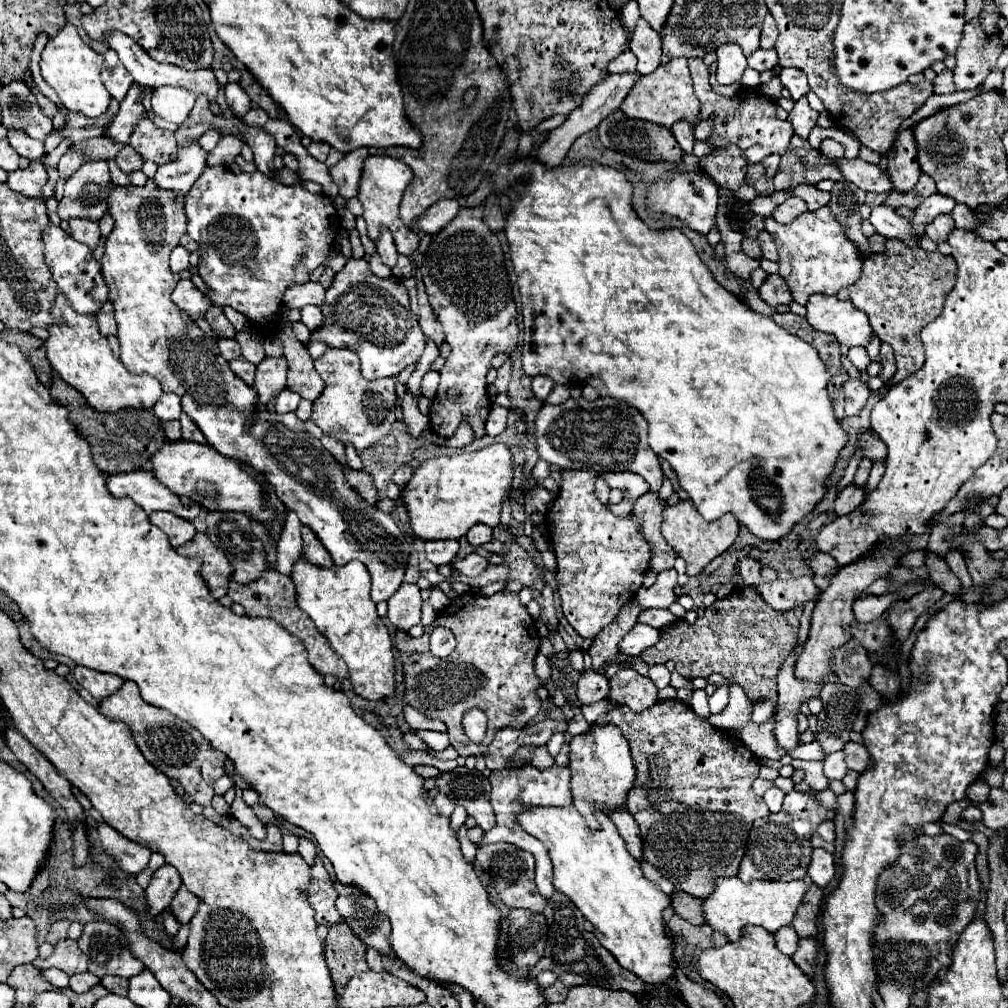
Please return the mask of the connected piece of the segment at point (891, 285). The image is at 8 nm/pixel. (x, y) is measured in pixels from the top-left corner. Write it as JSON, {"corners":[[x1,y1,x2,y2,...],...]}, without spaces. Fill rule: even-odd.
{"corners":[[896,238,886,240,884,252,866,258,862,276,850,286,850,302,866,312,880,340,896,340,896,374,890,378,890,384,898,384,922,368,924,348,920,330,942,312,946,294,954,286,954,276,956,266,952,256,908,246]]}

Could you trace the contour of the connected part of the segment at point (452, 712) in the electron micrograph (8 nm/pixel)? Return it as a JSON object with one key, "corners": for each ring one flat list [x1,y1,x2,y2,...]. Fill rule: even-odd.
{"corners":[[474,592,462,594,438,614,438,618,432,626,426,626,426,630,420,638,412,638,412,636,406,638,404,630,396,630,394,644,396,644,400,654,412,652,412,650,420,652,418,662,408,660,408,664,406,664,406,658,402,658,402,666,404,666,404,694,402,694,402,700,408,706,412,706,414,710,422,712,426,718,442,720,448,726,446,732,450,736,450,744,456,748,454,750,452,746,448,746,444,752,428,750,428,754,432,758,454,760,454,758,458,758,458,754,464,756,464,758,472,756,472,754,474,756,484,756,490,742,494,740,496,730,500,730,504,726,524,728,526,722,530,718,534,718,540,710,540,700,536,696,536,688,540,686,540,682,534,674,534,658,536,658,536,648,540,646,540,636,538,636,538,630,536,630,536,622,526,612,526,606,520,604,516,594,502,594,502,592,498,592,494,596,480,596,480,594,474,594],[436,626,446,626,456,636,456,650,448,658,436,658,436,656,432,656,432,652,428,648,430,632],[472,708,480,708,488,716,488,732,486,732,486,738,484,738,482,744,470,742,464,728,462,728,462,718]]}

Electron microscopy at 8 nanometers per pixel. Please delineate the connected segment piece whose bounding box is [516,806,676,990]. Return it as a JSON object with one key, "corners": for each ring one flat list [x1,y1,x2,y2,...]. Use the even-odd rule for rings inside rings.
{"corners":[[524,806,516,818,526,832,536,836,548,848,554,866,554,888,568,896,586,920,594,924,596,938,614,954,618,964,634,972,646,984,668,984,676,990,676,984,668,982,674,972,672,940,666,936,662,924,662,910,670,904,670,898,658,884,644,878,636,858,626,850,624,840,610,818,598,806,592,810,602,826,600,830,590,830,572,806]]}

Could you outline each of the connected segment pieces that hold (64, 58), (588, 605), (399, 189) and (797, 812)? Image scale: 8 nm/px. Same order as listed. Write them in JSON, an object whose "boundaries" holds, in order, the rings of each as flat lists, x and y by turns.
{"boundaries":[[[66,24,62,30,58,30,56,36,48,40,40,60,42,78,56,90,60,102,68,110,82,112,90,118,104,114,112,98,100,80,100,66,102,66,102,54,92,50,88,44,84,44,76,26,72,24]],[[560,470,560,474,560,492,554,498,552,508,548,508,546,512,550,546,558,556,558,594,562,602,562,612,570,626,582,638,594,638,604,626,608,626,614,620,618,610,642,586,642,576,648,570,650,546,644,540,640,532,640,522,634,516,618,518,610,510,606,510,604,504,600,504,600,500,594,494,594,482,598,478,596,474,590,474,588,470]],[[376,154,376,156,366,158,364,168,362,168,360,188,358,188,358,200,362,202,362,208,364,208,364,220,366,220,366,226,368,226,370,240,376,240,380,228,386,226,394,236,398,252,404,254,404,256,410,256,412,252,416,252,418,242,420,242,418,234,412,232,408,226,404,226,398,218,400,200,402,200,402,194,404,194,404,190,410,182,412,182,412,170,404,162,394,160,390,156,378,156]],[[792,790,790,794,786,794,780,812,770,814,768,818,760,818,752,824,748,846,738,868,738,878,742,882,752,882,752,880,790,882,790,880,804,878,810,864,810,854,812,854,810,836,814,834,818,824,828,818,834,818,832,810,822,808,810,794]]]}

